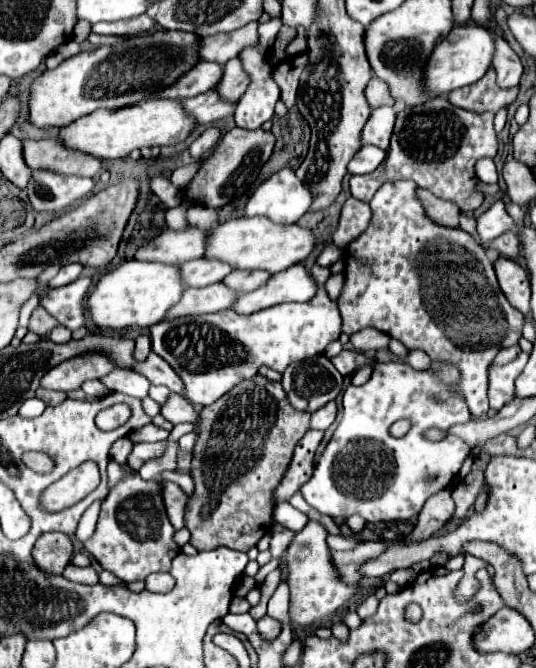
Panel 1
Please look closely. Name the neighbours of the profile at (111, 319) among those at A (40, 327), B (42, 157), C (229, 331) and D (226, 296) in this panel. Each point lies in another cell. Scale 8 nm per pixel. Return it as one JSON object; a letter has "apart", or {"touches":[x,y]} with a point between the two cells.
{"A":"apart","B":"apart","C":{"touches":[156,323]},"D":{"touches":[176,303]}}

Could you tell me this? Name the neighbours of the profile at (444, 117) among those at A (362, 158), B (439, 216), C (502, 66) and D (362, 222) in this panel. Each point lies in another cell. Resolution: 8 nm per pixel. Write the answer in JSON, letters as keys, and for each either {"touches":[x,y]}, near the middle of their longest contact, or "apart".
{"A":{"touches":[374,169]},"B":{"touches":[434,195]},"C":"apart","D":{"touches":[360,199]}}

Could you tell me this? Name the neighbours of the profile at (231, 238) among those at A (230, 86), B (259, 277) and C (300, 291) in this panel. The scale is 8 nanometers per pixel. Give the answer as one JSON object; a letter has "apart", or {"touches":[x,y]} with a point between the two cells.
{"A":"apart","B":{"touches":[254,269]},"C":{"touches":[286,268]}}

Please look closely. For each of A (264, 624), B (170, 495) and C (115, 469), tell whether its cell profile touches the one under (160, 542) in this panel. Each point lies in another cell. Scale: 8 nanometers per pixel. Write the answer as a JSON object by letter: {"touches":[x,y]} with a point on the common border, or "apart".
{"A":"apart","B":{"touches":[165,507]},"C":{"touches":[120,479]}}

